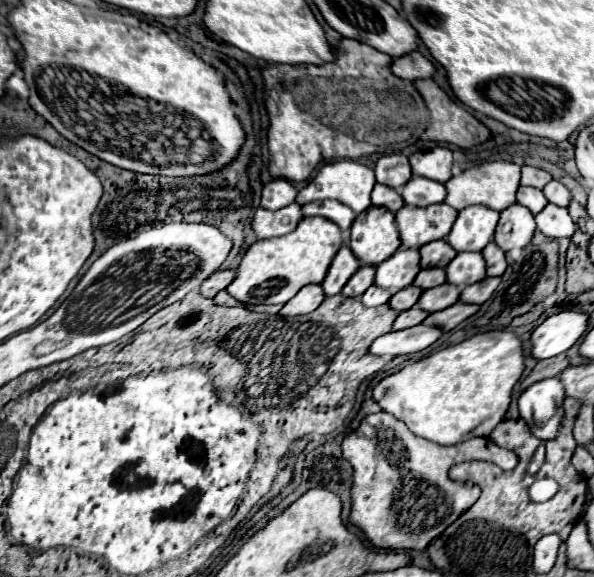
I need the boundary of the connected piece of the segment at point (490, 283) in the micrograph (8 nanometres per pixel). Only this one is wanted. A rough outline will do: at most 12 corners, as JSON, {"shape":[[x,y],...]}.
{"shape":[[488,276],[462,290],[460,302],[484,304],[500,280]]}

